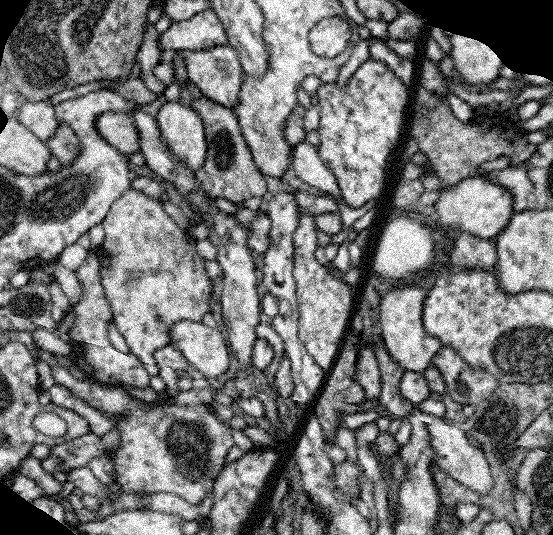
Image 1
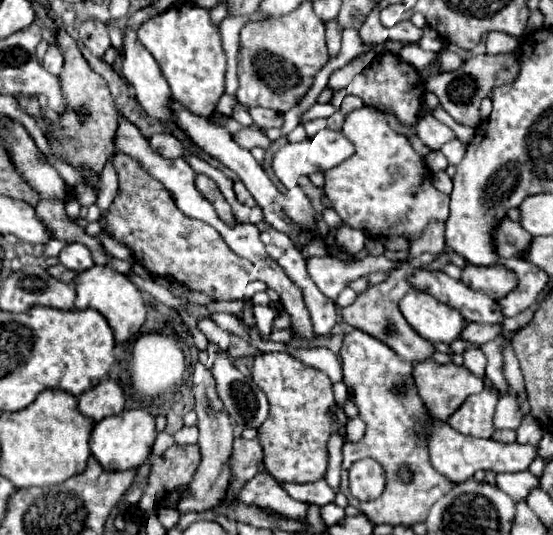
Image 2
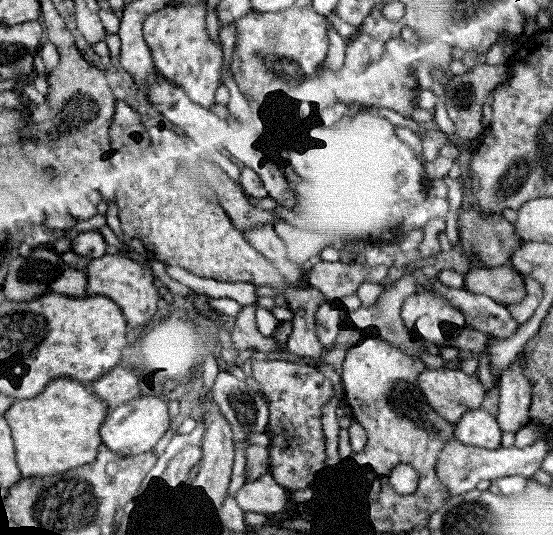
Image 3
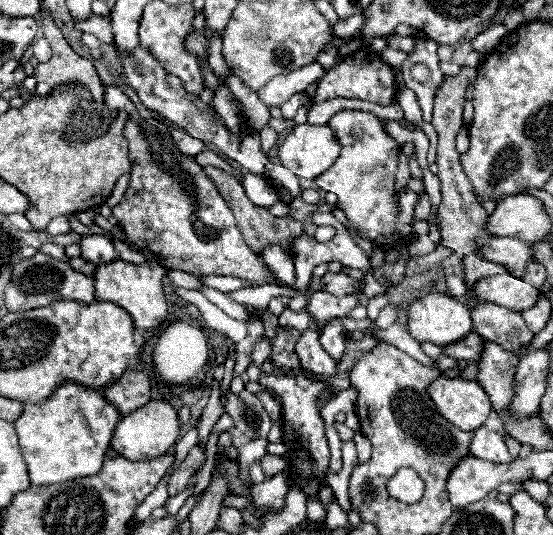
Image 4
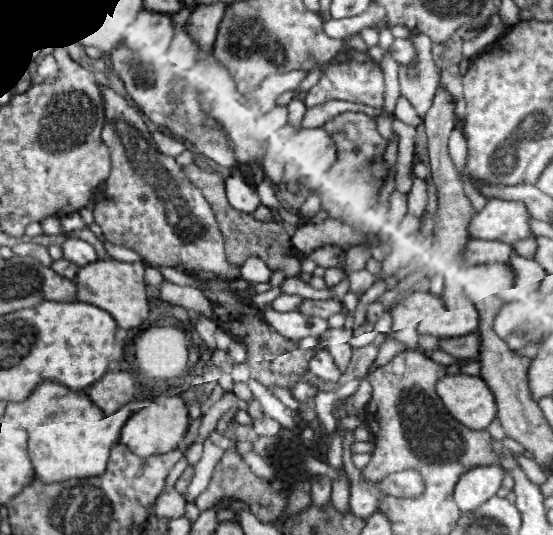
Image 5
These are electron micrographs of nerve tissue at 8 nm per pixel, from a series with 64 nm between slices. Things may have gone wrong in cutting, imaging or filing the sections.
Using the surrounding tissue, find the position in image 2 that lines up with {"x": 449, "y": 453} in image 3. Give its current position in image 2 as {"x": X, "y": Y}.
{"x": 447, "y": 446}

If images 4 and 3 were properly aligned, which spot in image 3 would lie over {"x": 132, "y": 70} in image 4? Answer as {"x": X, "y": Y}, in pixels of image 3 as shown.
{"x": 139, "y": 77}

